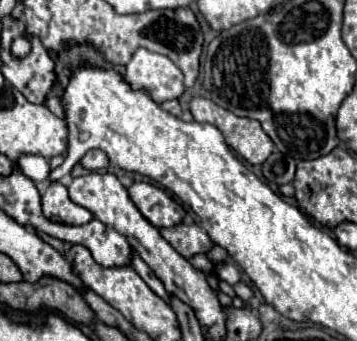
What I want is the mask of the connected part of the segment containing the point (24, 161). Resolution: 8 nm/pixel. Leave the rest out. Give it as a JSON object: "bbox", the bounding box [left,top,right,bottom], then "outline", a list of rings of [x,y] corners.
{"bbox":[16,155,50,183],"outline":[[[24,155],[24,157],[20,157],[16,163],[18,163],[18,167],[22,169],[22,173],[24,173],[26,177],[30,177],[32,181],[36,181],[36,183],[48,181],[48,173],[50,173],[48,159],[40,157],[40,155]]]}

